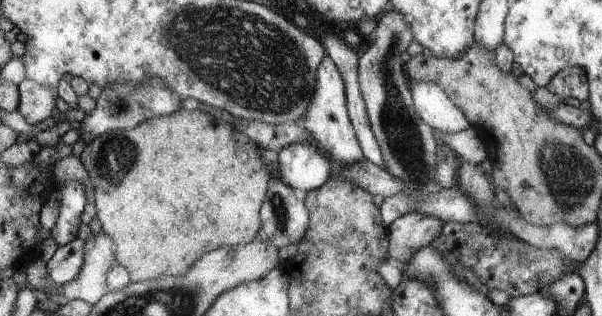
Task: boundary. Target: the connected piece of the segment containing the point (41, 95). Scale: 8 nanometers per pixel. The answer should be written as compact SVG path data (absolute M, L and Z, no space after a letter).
M24 78L18 84L20 92L20 113L27 123L36 125L52 115L52 109L56 107L57 95L51 87L44 87L35 81Z

